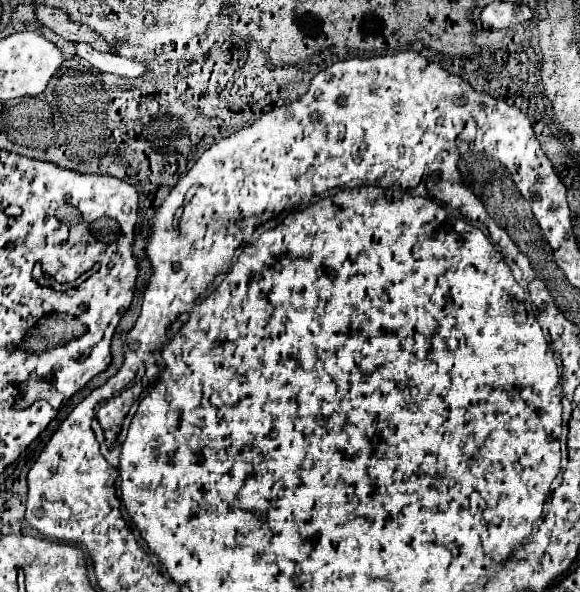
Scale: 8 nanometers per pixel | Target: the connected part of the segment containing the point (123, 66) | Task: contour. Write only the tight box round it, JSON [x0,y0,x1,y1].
[76,44,148,78]

